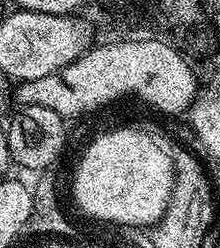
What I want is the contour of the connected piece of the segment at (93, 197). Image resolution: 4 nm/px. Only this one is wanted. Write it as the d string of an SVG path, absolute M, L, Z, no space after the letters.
M115 128L112 132L103 132L83 152L79 165L75 168L75 200L79 203L78 211L85 217L89 212L95 212L95 216L103 216L106 220L127 220L127 224L147 224L147 220L155 220L159 212L163 212L163 204L167 204L167 188L175 181L175 167L171 164L170 156L166 156L157 142L146 131L138 132L135 128Z

